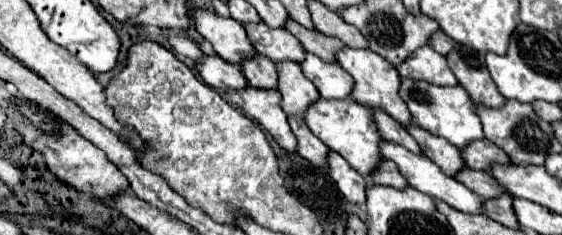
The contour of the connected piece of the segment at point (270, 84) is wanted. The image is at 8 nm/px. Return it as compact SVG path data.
M257 54L251 60L247 60L241 66L241 72L247 78L249 86L255 86L255 88L277 88L277 66L269 58L265 58L261 54Z

